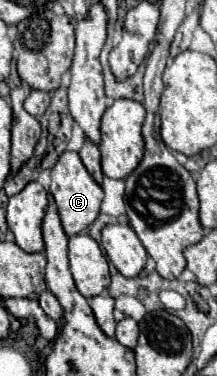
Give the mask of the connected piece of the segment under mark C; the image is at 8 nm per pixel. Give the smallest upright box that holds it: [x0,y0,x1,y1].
[50,151,104,235]

